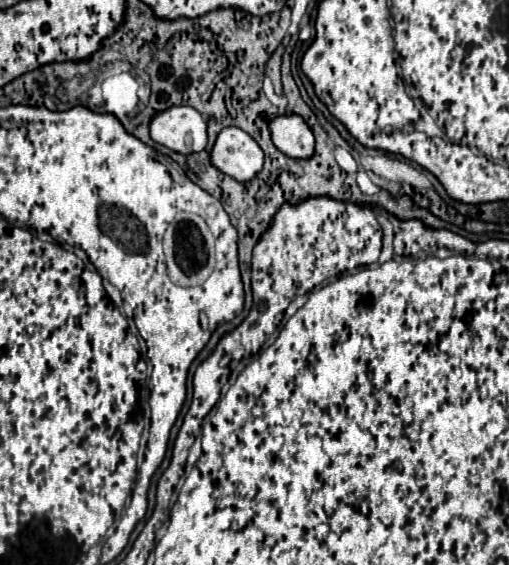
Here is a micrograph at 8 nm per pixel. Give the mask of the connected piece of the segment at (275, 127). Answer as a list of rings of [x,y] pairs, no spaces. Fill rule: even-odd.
[[[281,115],[269,123],[275,147],[291,159],[309,159],[315,153],[315,137],[299,115]]]

